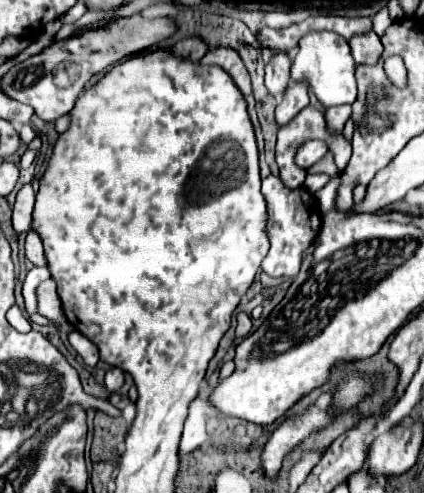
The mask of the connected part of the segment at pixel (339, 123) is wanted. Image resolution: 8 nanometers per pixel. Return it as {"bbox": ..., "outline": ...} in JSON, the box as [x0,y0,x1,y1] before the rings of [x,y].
{"bbox":[324,104,352,132],"outline":[[[346,104],[338,106],[338,108],[328,108],[324,118],[326,118],[326,124],[330,126],[332,132],[342,132],[342,128],[344,128],[346,120],[350,118],[350,114],[352,114],[352,106]]]}

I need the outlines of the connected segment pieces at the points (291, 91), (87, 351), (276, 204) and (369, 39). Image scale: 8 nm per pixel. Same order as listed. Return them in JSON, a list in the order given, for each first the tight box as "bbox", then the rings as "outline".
[{"bbox":[276,82,308,128],"outline":[[[306,82],[288,86],[288,90],[284,92],[284,96],[280,98],[280,102],[276,106],[278,128],[286,126],[306,106],[308,106],[308,86],[306,86]]]},{"bbox":[68,332,98,360],"outline":[[[72,332],[72,334],[68,334],[68,340],[70,340],[70,344],[72,344],[72,348],[84,358],[84,360],[98,360],[98,348],[90,342],[90,340],[86,340],[80,332]]]},{"bbox":[262,174,322,278],"outline":[[[272,174],[262,180],[262,188],[264,188],[262,194],[268,202],[268,228],[266,228],[266,232],[270,238],[270,252],[262,262],[262,270],[274,278],[278,278],[278,276],[294,278],[300,270],[304,250],[308,250],[312,246],[312,242],[318,236],[320,226],[322,226],[318,200],[304,186],[290,190],[288,186],[284,186],[284,182],[278,176],[272,176]]]},{"bbox":[350,32,384,66],"outline":[[[374,32],[352,38],[350,48],[352,48],[352,58],[356,64],[370,64],[370,66],[380,60],[382,50],[384,50],[380,38]]]}]

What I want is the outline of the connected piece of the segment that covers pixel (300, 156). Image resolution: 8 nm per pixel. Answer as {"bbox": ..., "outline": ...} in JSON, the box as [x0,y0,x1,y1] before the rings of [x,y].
{"bbox":[296,142,328,170],"outline":[[[306,142],[296,154],[296,164],[308,170],[316,162],[320,162],[326,156],[326,152],[328,152],[328,146],[324,142]]]}

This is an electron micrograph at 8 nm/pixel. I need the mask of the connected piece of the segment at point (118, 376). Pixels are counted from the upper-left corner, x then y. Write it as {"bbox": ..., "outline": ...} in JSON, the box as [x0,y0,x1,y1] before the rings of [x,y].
{"bbox":[106,368,124,392],"outline":[[[114,368],[110,372],[106,372],[106,388],[108,392],[116,392],[122,384],[124,384],[124,372],[120,368]]]}

